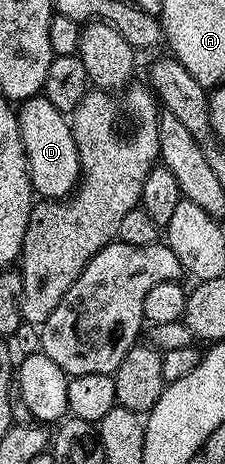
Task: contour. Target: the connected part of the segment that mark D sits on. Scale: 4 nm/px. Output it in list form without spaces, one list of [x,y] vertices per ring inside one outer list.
[[[45,95],[29,97],[16,109],[21,139],[30,168],[30,182],[39,198],[61,201],[78,188],[82,164],[76,147],[74,130],[67,114],[62,113]]]

